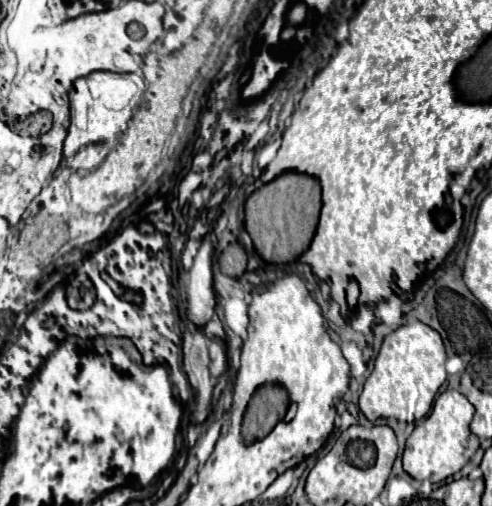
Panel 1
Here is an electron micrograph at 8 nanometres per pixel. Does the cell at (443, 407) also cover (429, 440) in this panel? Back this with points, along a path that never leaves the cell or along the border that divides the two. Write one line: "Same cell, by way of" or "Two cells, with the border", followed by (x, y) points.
Same cell, by way of (434, 421)

